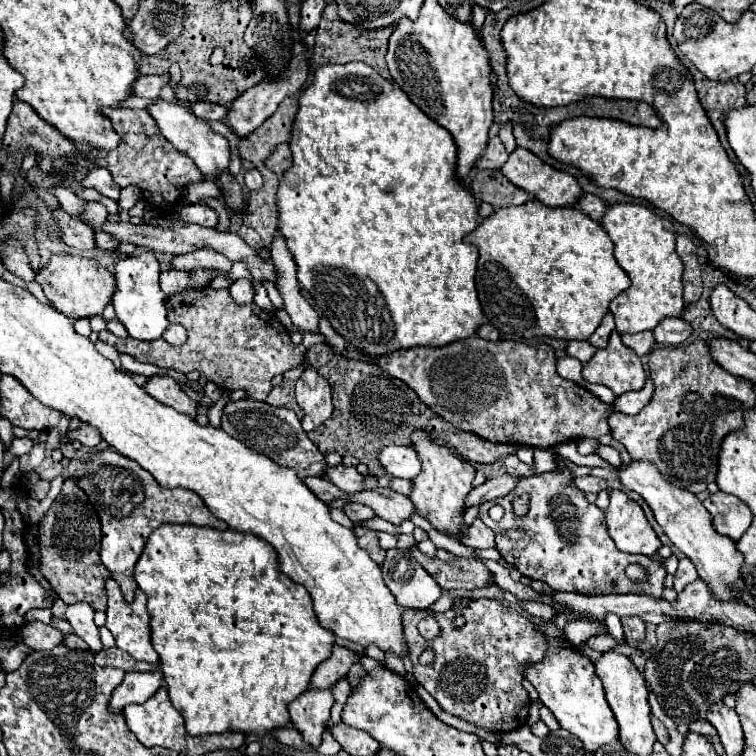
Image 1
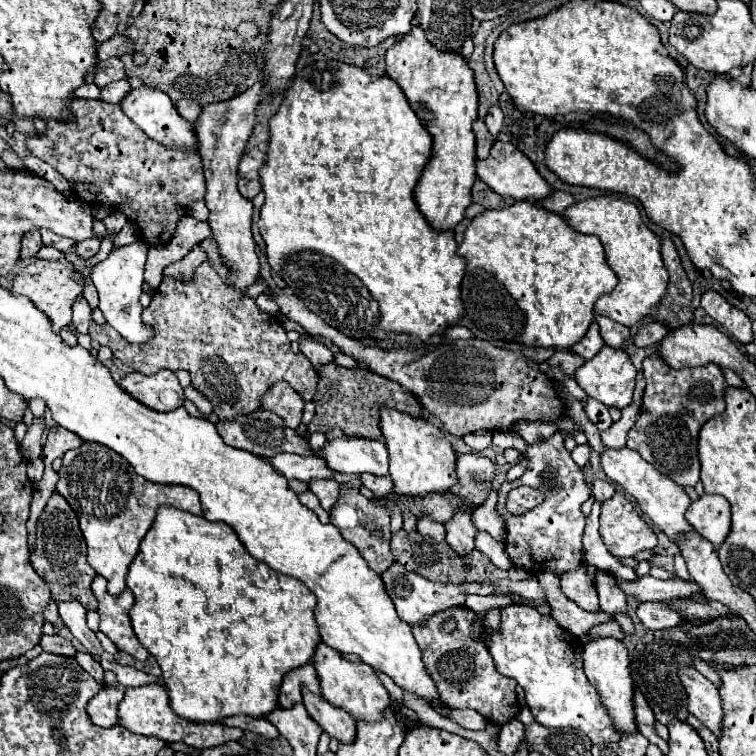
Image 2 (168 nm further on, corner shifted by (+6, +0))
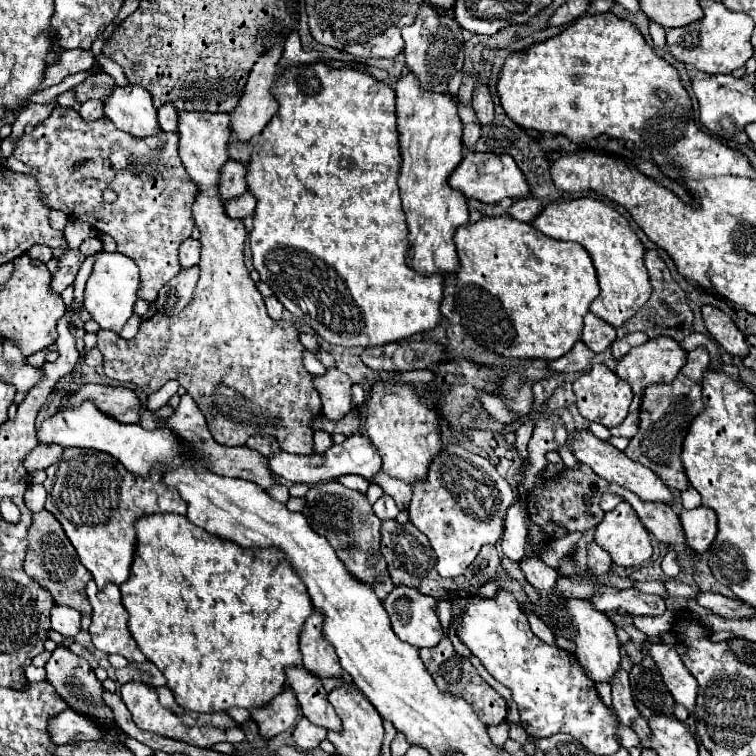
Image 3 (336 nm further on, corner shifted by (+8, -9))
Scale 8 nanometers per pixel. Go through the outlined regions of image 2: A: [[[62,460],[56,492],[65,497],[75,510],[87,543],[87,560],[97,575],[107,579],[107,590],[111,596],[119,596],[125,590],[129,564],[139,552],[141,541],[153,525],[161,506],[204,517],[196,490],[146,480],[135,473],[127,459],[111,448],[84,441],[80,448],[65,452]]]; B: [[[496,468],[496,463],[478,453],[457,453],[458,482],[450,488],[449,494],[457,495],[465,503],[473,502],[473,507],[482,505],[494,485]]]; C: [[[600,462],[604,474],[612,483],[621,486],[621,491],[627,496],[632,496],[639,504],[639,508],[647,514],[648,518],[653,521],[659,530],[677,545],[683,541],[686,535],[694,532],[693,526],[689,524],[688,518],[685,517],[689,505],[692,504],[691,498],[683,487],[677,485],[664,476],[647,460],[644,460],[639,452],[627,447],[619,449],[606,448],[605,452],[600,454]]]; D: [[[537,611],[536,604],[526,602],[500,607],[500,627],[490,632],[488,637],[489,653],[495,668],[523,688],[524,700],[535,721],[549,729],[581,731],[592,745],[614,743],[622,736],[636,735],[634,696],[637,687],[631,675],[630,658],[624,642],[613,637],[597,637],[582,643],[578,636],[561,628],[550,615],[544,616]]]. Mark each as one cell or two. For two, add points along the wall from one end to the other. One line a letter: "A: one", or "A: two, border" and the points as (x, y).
A: one
B: one
C: one
D: two, border (584, 643), (581, 654), (584, 673), (588, 682), (597, 691), (614, 730), (620, 736)

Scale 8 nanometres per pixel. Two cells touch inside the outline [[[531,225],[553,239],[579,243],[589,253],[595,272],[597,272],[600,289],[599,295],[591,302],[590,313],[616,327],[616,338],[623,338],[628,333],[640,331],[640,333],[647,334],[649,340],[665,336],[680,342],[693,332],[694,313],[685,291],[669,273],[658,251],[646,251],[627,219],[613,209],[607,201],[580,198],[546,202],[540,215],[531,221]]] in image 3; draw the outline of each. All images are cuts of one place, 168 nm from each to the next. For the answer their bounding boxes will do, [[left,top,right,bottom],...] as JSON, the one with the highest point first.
[[531,198,652,328],[616,251,694,342]]

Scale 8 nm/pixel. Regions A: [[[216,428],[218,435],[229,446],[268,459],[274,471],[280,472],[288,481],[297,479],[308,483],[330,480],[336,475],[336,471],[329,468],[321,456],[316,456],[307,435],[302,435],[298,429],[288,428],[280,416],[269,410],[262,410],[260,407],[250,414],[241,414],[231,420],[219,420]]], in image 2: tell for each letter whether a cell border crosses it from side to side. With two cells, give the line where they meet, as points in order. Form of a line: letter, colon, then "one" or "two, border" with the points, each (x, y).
A: two, border (314, 455), (278, 452), (268, 459)

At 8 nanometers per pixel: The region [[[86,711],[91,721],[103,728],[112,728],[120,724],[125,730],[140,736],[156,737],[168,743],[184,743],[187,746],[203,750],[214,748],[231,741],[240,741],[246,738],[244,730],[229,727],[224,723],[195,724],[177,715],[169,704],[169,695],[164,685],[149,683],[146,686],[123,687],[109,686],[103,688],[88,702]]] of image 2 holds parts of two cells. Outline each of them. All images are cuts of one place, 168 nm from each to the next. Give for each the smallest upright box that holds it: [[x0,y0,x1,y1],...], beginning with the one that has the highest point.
[[117,683,246,750],[86,686,126,728]]

